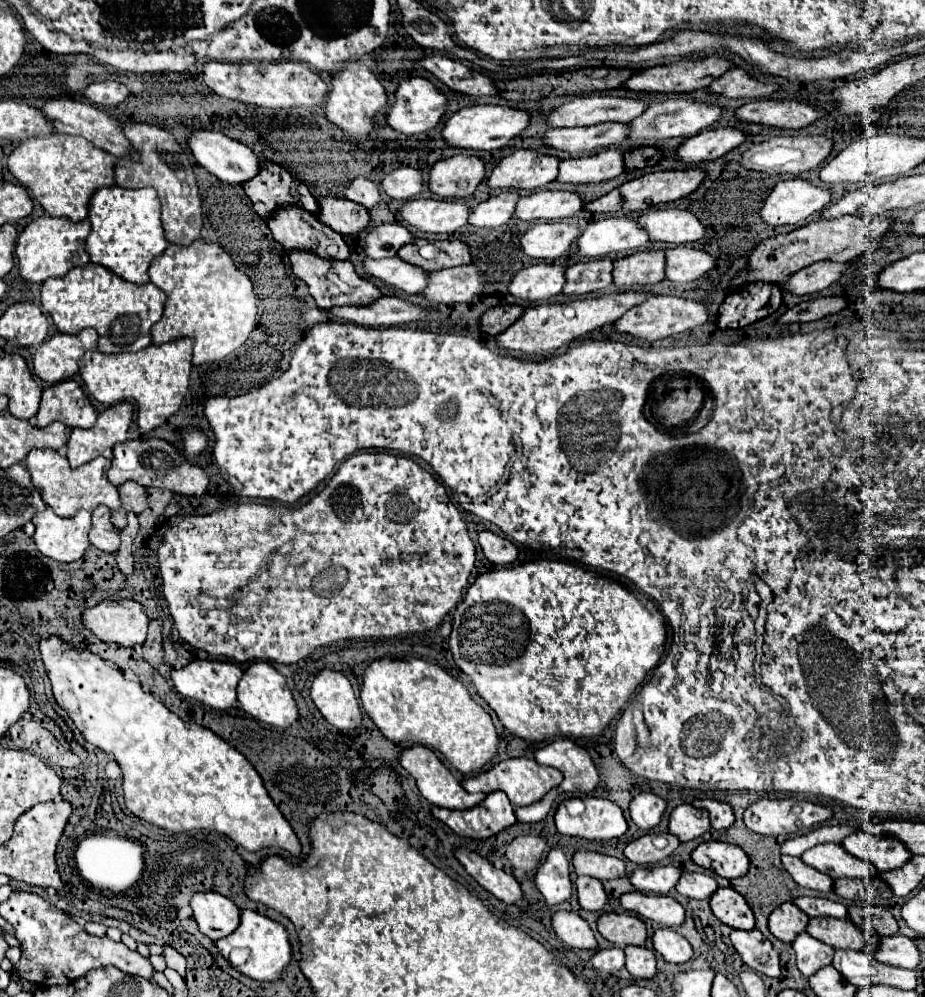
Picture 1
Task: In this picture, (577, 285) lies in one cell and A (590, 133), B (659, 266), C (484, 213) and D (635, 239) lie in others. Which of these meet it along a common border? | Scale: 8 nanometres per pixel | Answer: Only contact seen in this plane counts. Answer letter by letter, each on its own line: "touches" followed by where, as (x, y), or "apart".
A: apart
B: touches (612, 271)
C: apart
D: touches (593, 258)

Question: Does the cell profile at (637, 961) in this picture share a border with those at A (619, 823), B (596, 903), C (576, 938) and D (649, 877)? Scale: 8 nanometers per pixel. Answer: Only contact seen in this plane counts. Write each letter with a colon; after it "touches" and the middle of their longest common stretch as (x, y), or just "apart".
A: apart
B: apart
C: apart
D: apart

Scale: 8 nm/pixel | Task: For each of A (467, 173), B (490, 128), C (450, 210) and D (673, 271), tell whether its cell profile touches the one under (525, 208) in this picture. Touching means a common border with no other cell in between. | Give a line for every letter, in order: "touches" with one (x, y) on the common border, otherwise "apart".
A: apart
B: apart
C: apart
D: apart

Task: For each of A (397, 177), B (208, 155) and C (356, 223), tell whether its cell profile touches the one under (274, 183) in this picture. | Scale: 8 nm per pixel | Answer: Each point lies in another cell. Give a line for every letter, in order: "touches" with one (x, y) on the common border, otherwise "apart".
A: apart
B: touches (253, 177)
C: touches (319, 207)

